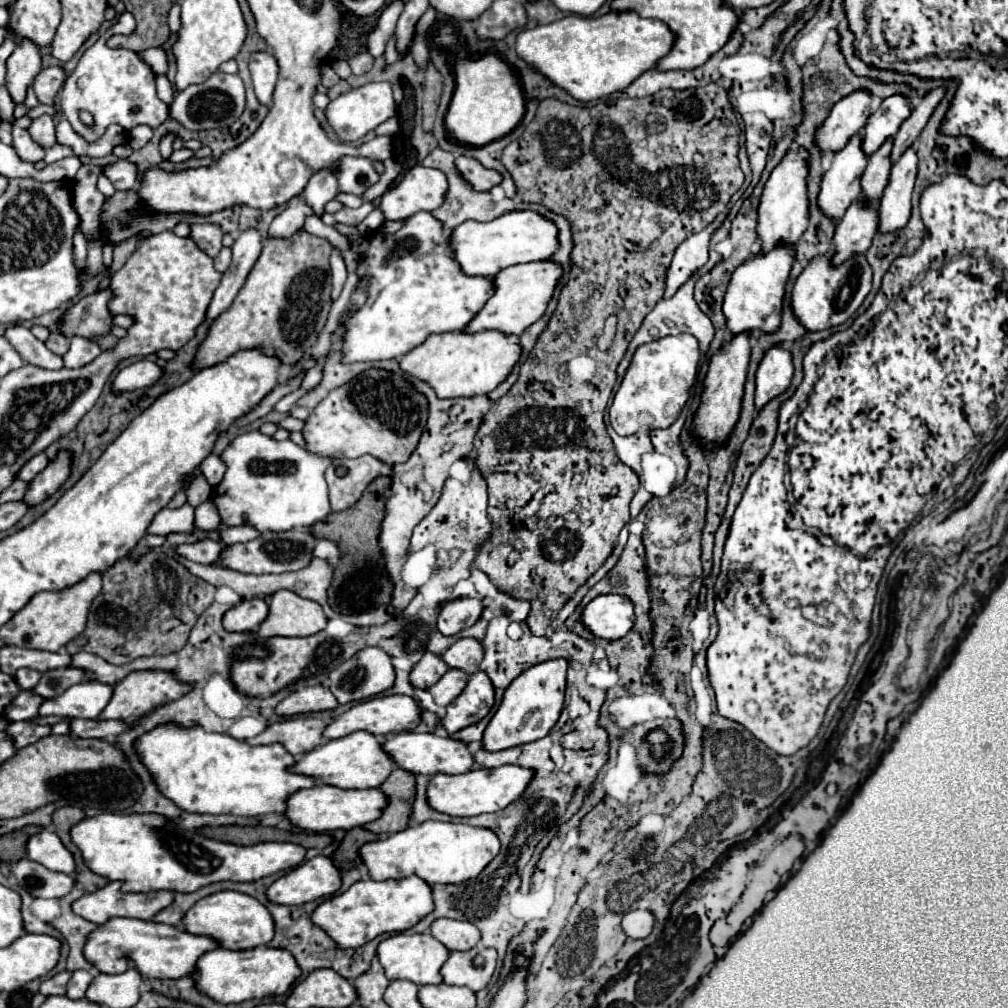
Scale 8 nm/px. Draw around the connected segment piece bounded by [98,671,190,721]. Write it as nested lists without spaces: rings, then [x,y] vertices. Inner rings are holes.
[[[138,671],[138,673],[130,673],[124,681],[114,685],[112,699],[104,707],[104,711],[98,715],[98,719],[100,721],[108,721],[108,719],[136,721],[144,713],[152,711],[156,705],[164,705],[168,701],[174,701],[174,699],[182,697],[184,693],[188,693],[188,689],[190,689],[190,685],[178,683],[170,673],[164,673],[164,671]]]

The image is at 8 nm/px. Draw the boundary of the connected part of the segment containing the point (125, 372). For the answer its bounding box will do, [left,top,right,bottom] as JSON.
[112,361,162,393]

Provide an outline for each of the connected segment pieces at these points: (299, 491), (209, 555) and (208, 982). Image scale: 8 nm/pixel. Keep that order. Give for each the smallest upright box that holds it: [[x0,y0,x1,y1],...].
[[212,431,330,533],[176,539,224,563],[192,945,300,1005]]

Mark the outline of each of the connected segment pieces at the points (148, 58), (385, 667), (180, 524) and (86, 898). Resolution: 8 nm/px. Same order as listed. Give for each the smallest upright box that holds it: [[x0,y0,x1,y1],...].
[[138,47,168,75],[330,647,394,705],[148,503,194,535],[72,881,174,925]]

